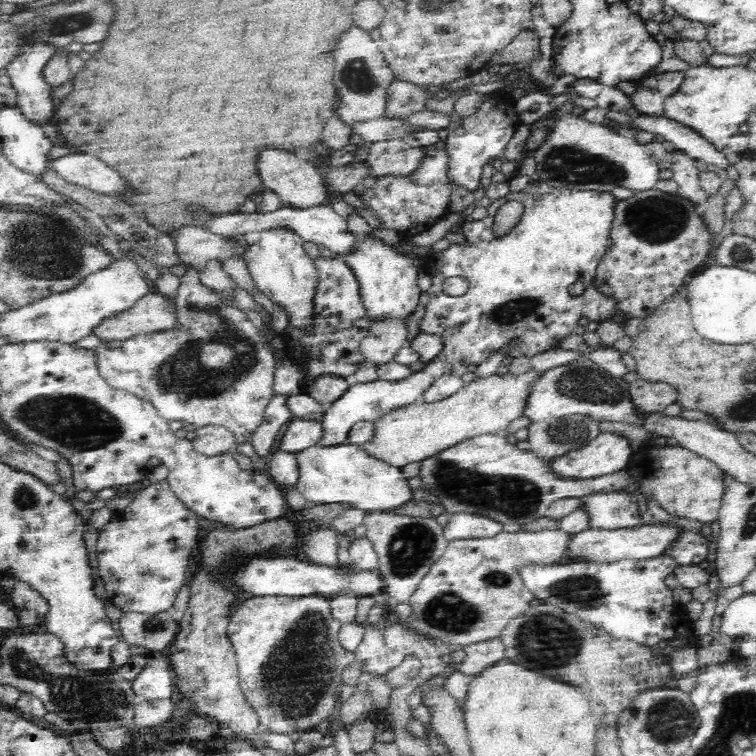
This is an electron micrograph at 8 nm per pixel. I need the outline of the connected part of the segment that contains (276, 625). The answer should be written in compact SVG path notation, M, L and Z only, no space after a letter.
M254 595L253 597L244 597L242 602L236 607L235 612L231 614L227 633L232 641L235 656L237 657L240 690L244 693L244 698L249 704L249 708L252 708L253 712L257 714L257 720L262 729L278 734L291 735L294 731L304 732L314 729L320 722L332 721L335 718L335 712L339 703L338 694L342 686L341 675L355 660L355 654L346 651L336 638L340 626L342 626L342 623L335 620L332 613L330 613L330 598L318 595L303 597Z

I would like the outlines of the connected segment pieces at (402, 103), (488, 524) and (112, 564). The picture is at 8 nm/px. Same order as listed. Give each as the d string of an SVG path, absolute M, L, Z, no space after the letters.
M395 78L387 88L384 116L402 118L424 111L429 96L431 94L424 91L423 87Z
M451 514L443 528L443 536L450 542L453 539L493 538L503 532L503 525L484 514Z
M167 479L151 483L141 489L132 502L121 512L114 512L112 519L100 531L97 542L99 576L105 584L107 602L115 604L122 612L155 615L172 611L172 604L186 580L186 567L192 549L198 546L199 522L202 518L190 510L175 495Z

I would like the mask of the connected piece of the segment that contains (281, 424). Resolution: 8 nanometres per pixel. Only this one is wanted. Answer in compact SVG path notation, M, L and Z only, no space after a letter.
M274 395L270 398L263 422L258 426L251 438L258 457L268 459L275 451L275 442L288 422L294 419L292 410L288 409L291 396Z

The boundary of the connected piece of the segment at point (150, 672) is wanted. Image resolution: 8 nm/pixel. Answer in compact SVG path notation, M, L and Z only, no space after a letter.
M149 654L146 663L138 676L131 680L132 690L146 700L174 698L176 686L171 662Z

